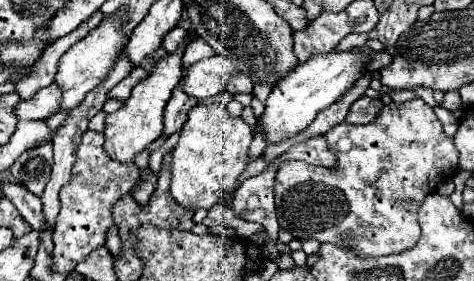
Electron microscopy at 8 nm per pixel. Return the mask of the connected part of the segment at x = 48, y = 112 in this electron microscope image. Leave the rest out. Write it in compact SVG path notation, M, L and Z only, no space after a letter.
M52 83L50 87L40 89L32 99L20 101L16 107L18 119L48 119L60 105L60 85Z

